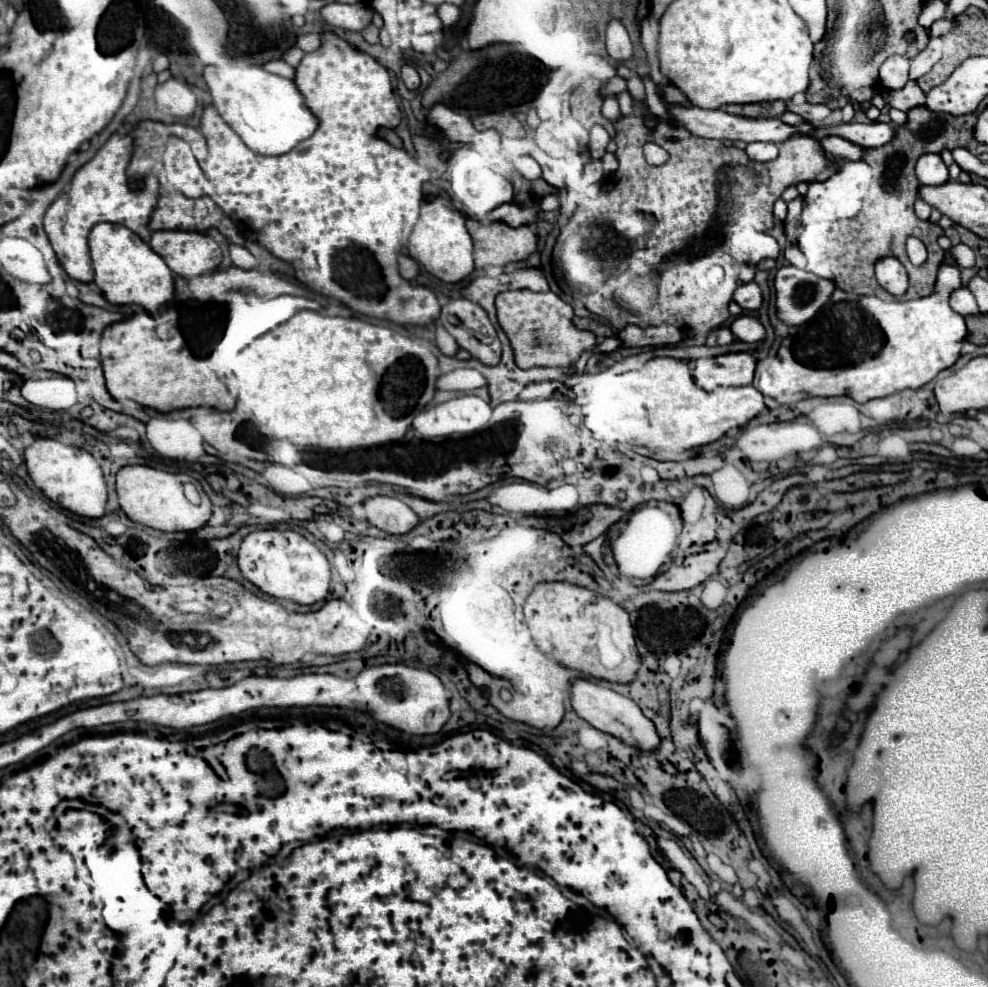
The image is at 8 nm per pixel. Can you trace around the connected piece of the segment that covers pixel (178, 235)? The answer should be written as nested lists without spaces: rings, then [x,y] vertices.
[[[154,231],[150,247],[184,279],[210,273],[222,261],[218,243],[212,237],[194,231]]]

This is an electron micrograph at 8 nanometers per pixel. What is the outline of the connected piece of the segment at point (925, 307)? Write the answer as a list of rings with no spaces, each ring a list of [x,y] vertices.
[[[942,265],[940,275],[936,279],[936,289],[932,295],[912,301],[882,301],[878,297],[860,297],[854,293],[846,293],[842,289],[834,289],[830,301],[816,313],[808,323],[792,329],[792,333],[782,341],[776,357],[764,365],[756,365],[754,387],[764,395],[778,399],[780,395],[806,393],[808,397],[836,397],[848,395],[856,403],[866,403],[876,397],[888,397],[902,389],[920,389],[930,383],[942,369],[952,367],[960,357],[962,343],[966,339],[966,323],[964,317],[952,311],[948,299],[950,291],[956,289],[958,283],[958,267]]]

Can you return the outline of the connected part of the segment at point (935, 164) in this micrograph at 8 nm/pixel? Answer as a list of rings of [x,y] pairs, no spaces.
[[[928,153],[918,159],[916,177],[922,185],[944,185],[948,183],[948,167],[940,159],[940,155]]]

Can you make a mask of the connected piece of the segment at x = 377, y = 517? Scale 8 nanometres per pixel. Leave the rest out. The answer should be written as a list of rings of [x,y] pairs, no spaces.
[[[372,497],[364,501],[364,509],[374,527],[392,535],[406,535],[420,525],[420,517],[396,497]]]

